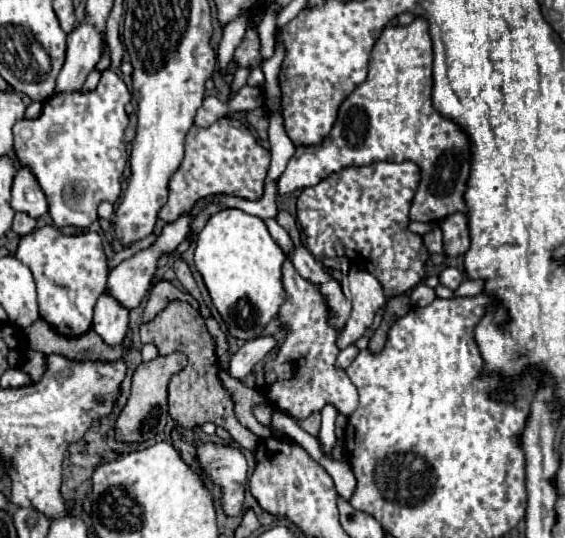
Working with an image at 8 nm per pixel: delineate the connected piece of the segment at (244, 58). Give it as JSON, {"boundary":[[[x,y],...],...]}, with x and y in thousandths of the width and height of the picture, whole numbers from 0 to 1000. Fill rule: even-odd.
{"boundary":[[[435,54],[435,69],[432,76],[418,87],[418,99],[414,99],[414,110],[425,125],[432,121],[446,121],[446,125],[457,125],[460,121],[460,102],[457,102],[457,61],[453,54]]]}

